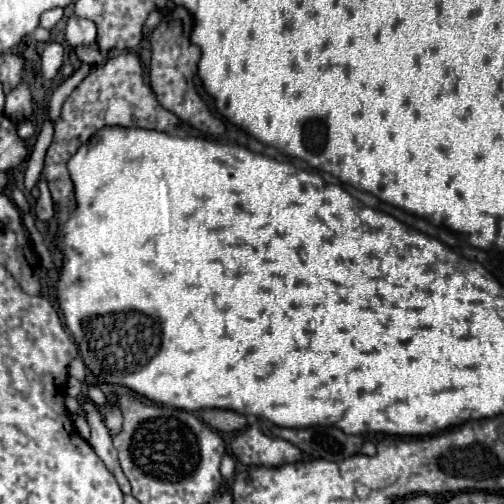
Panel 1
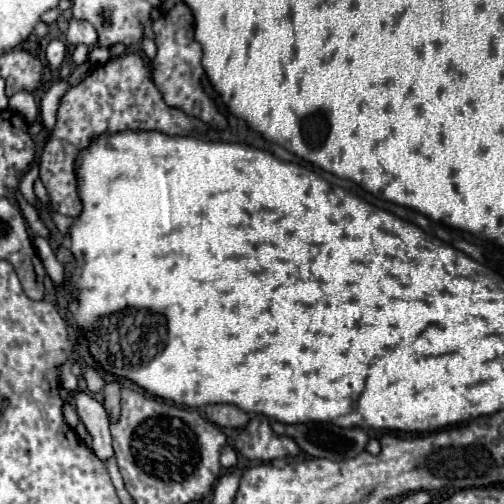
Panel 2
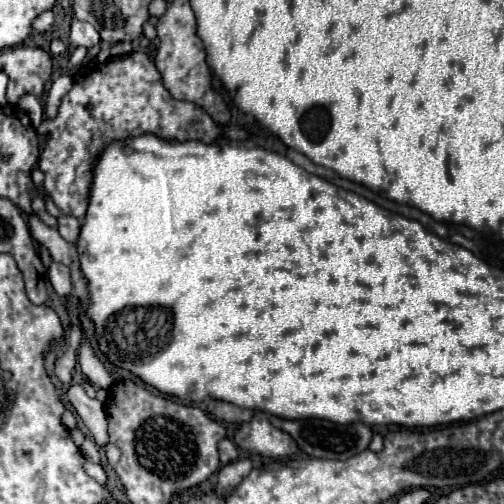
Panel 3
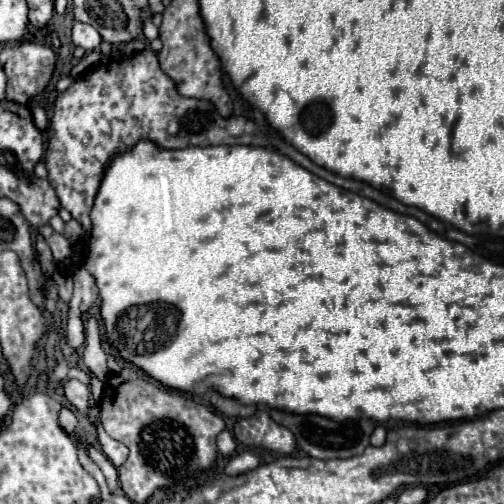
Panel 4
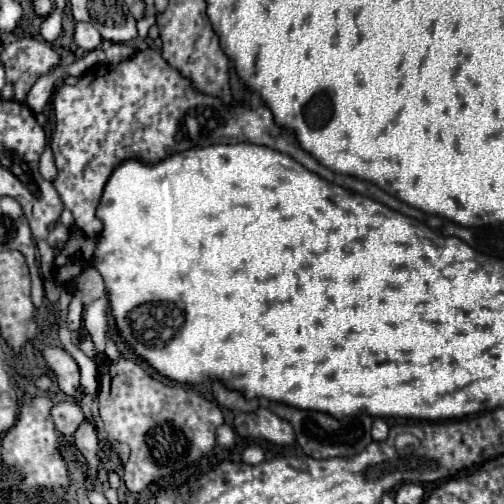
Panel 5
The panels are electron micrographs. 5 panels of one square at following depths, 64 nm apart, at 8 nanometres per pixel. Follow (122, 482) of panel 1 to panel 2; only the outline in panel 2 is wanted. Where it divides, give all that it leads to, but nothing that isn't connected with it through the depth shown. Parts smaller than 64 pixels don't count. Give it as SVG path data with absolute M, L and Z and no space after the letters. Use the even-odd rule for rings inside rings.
M76 390L72 394L74 398L74 408L82 420L82 424L86 426L86 430L90 432L92 440L94 440L94 454L100 460L108 460L114 450L112 450L112 438L110 438L110 422L108 422L108 414L106 408L100 400L96 400L92 394L82 394L80 390Z

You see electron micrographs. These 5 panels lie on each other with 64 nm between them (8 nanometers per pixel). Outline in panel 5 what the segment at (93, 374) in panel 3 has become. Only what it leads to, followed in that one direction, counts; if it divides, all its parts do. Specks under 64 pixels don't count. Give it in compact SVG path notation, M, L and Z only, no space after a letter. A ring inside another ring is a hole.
M104 292L102 298L94 300L84 310L84 330L92 336L96 348L100 350L100 356L96 358L96 362L104 360L104 326L106 326L106 320L108 320L108 306L110 306L108 292Z

